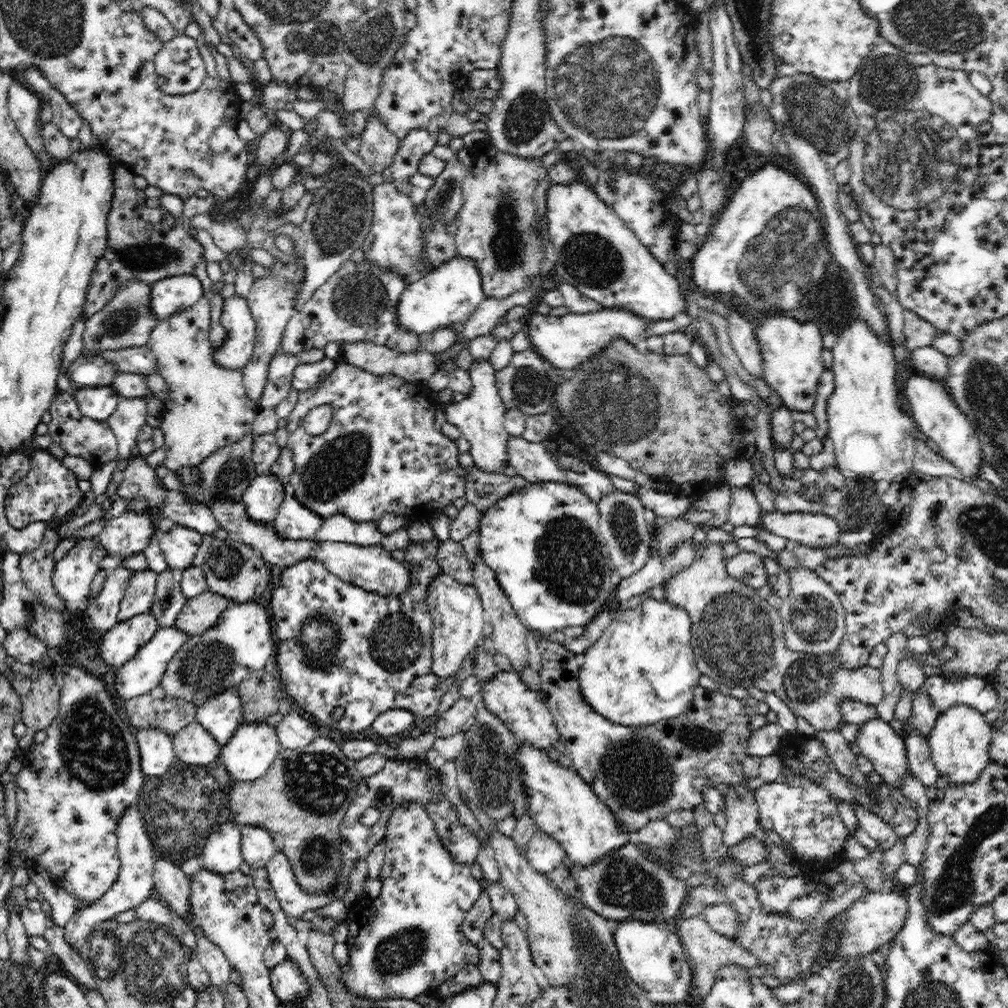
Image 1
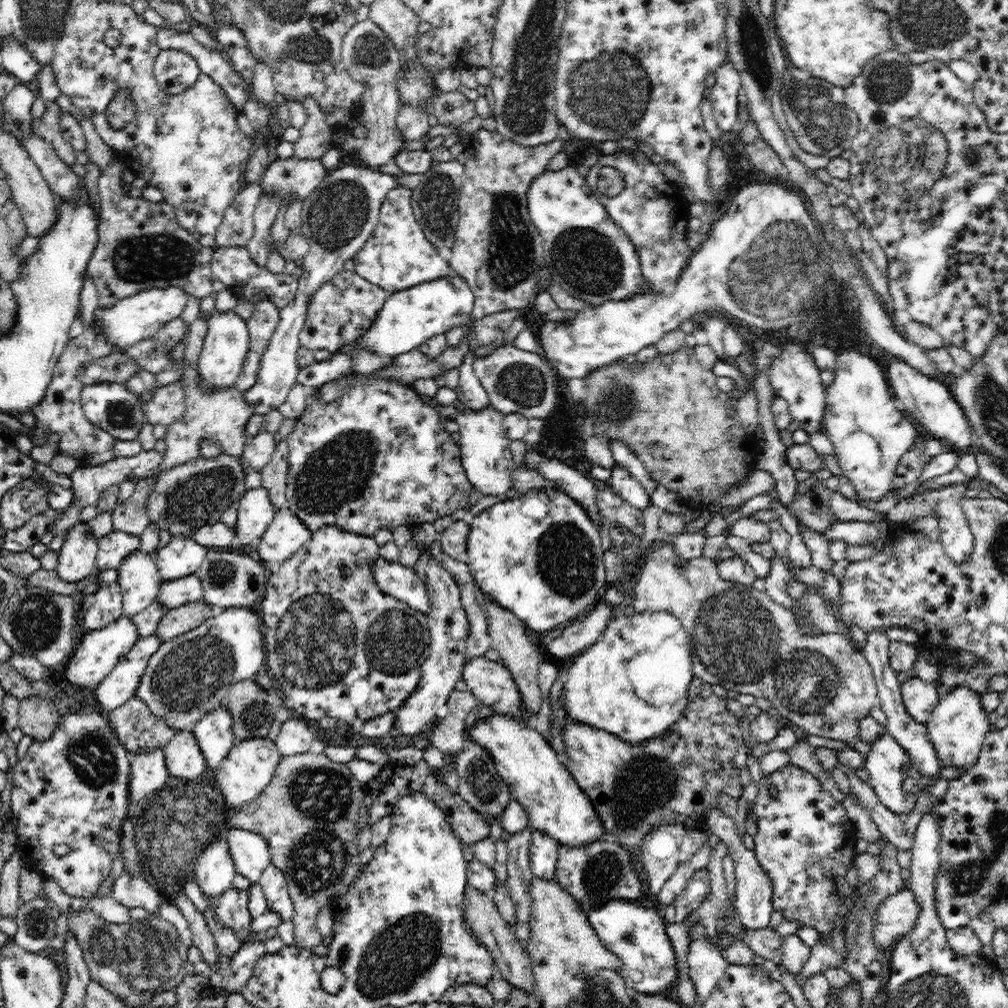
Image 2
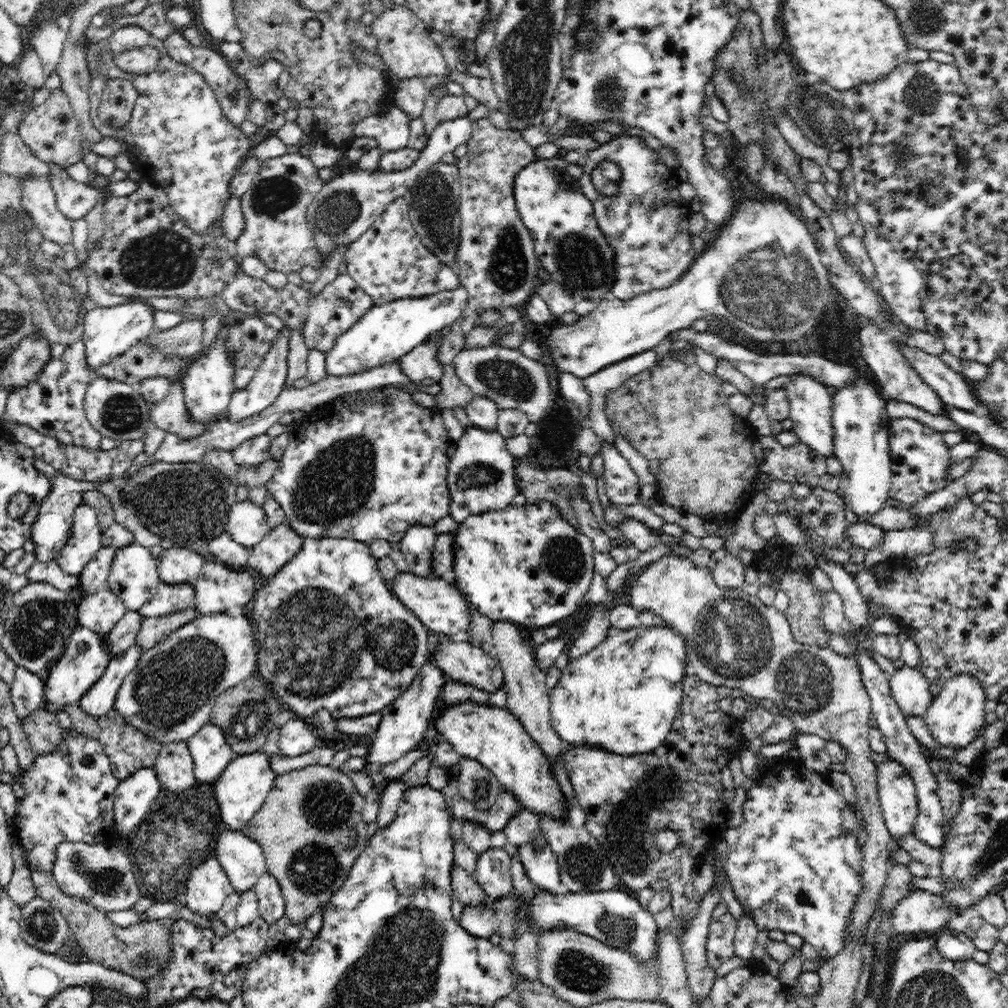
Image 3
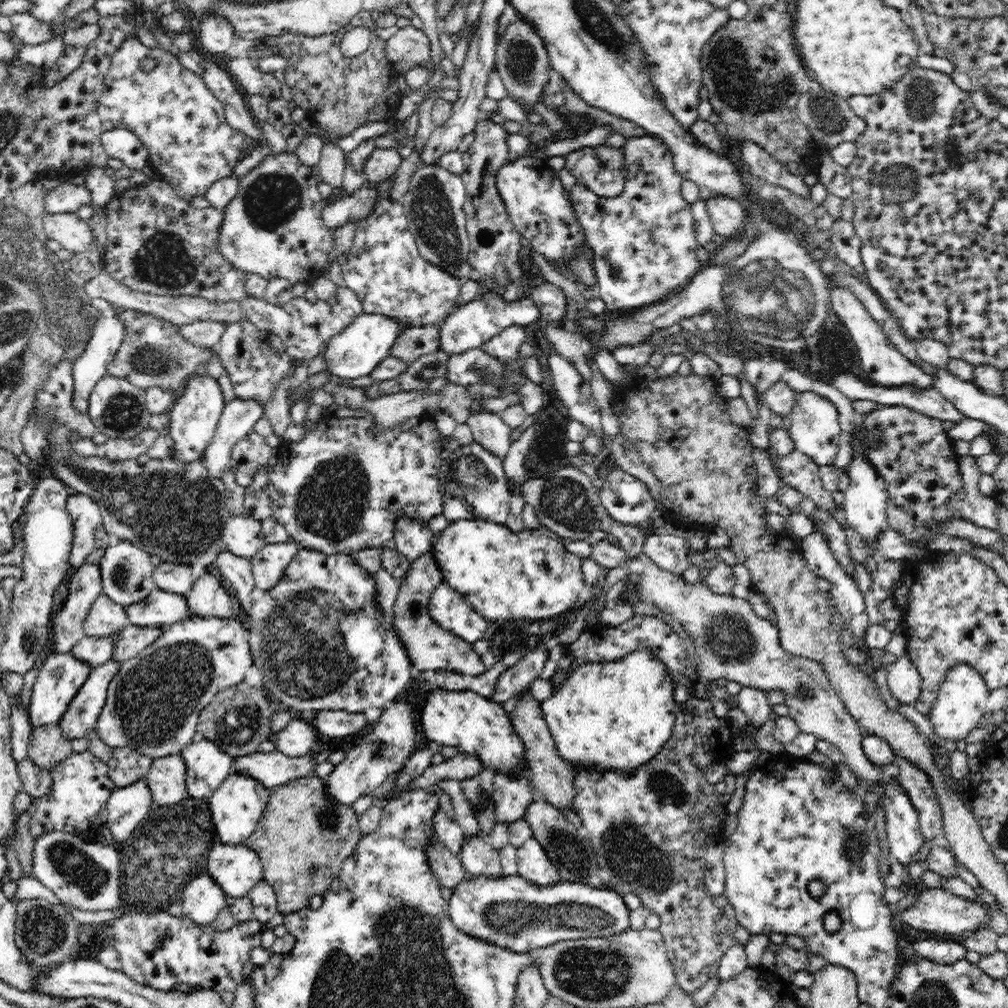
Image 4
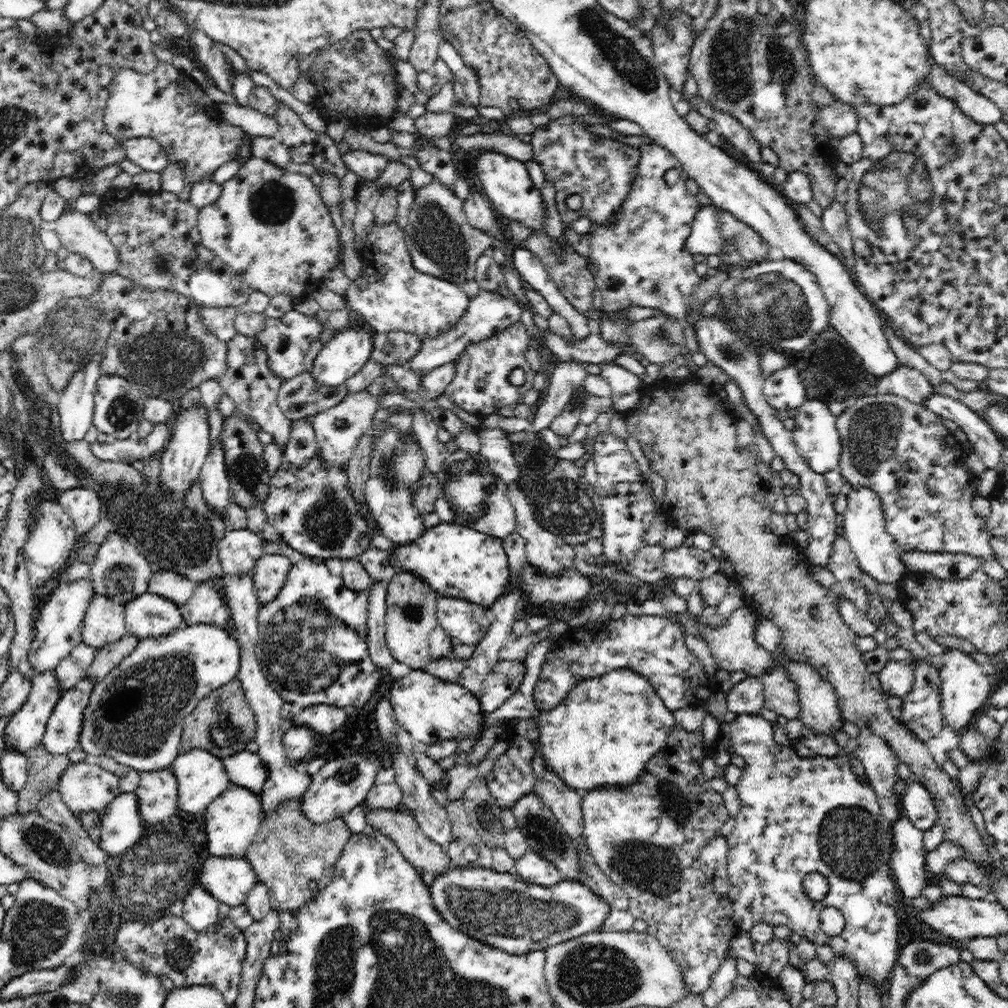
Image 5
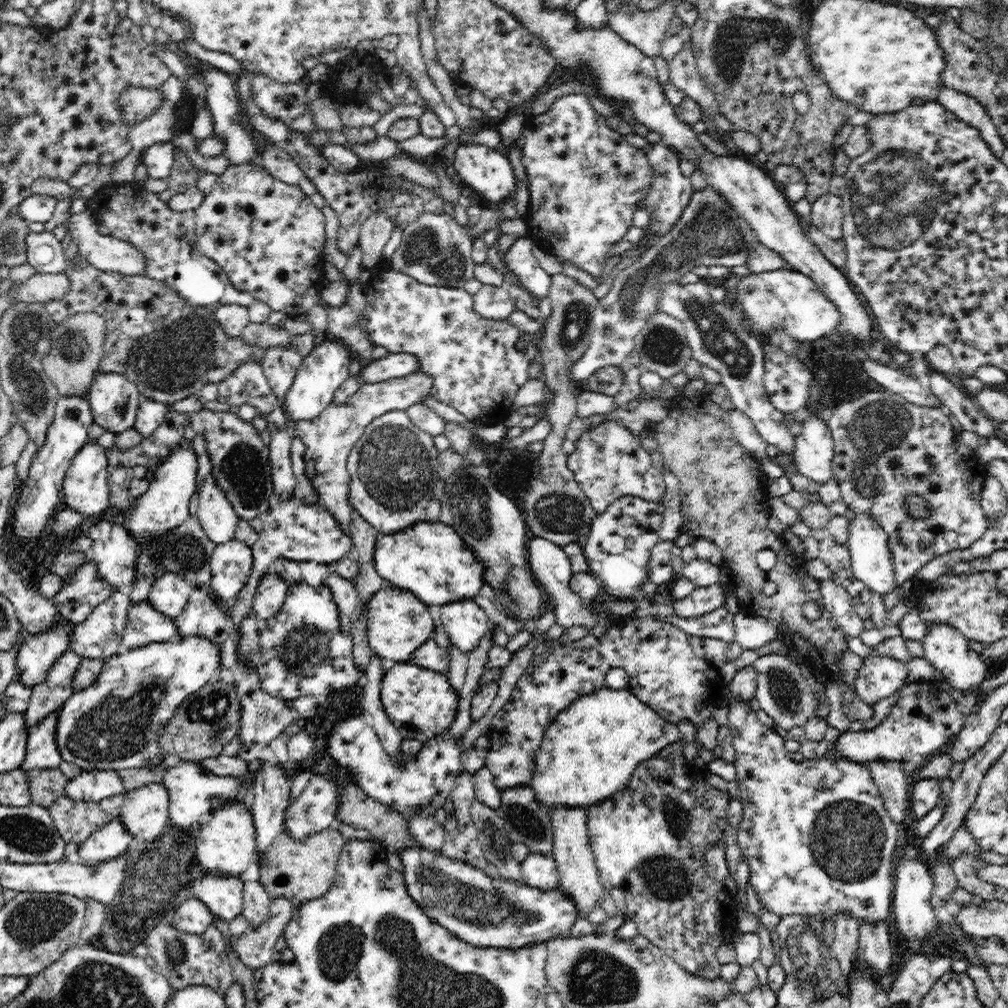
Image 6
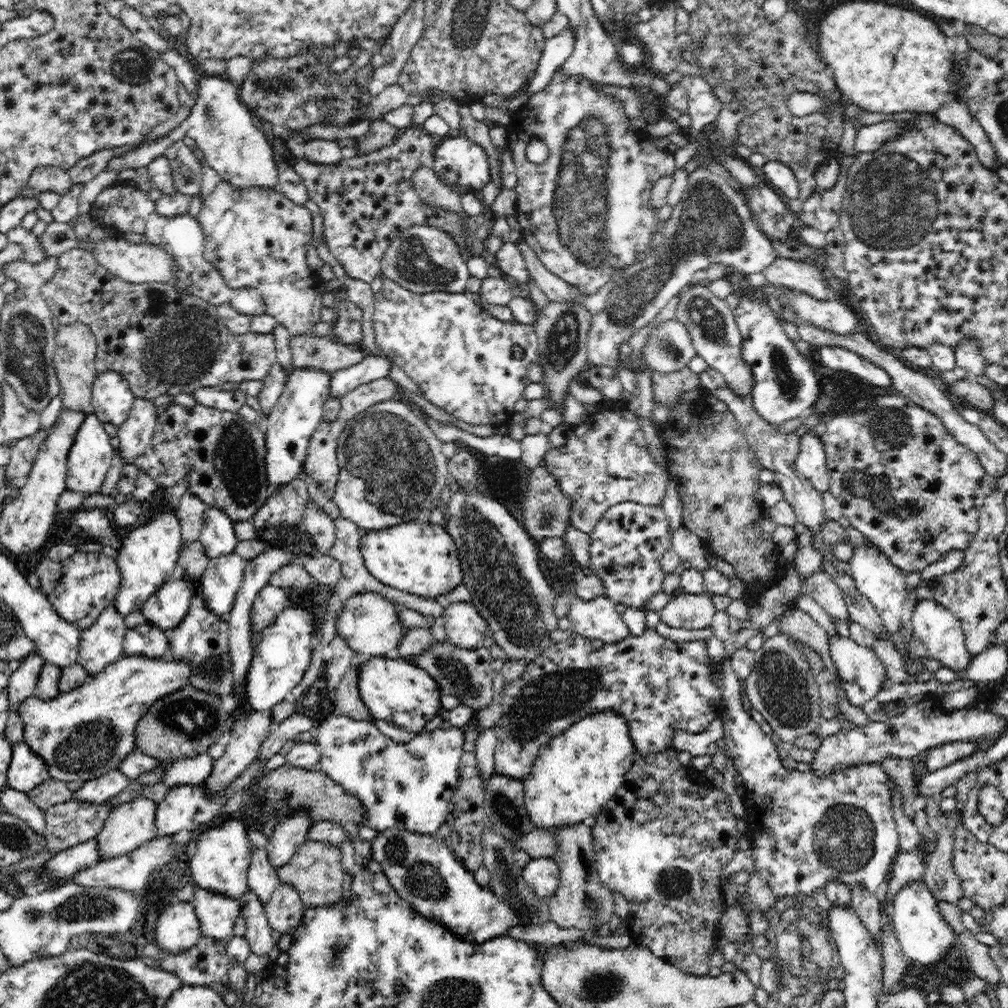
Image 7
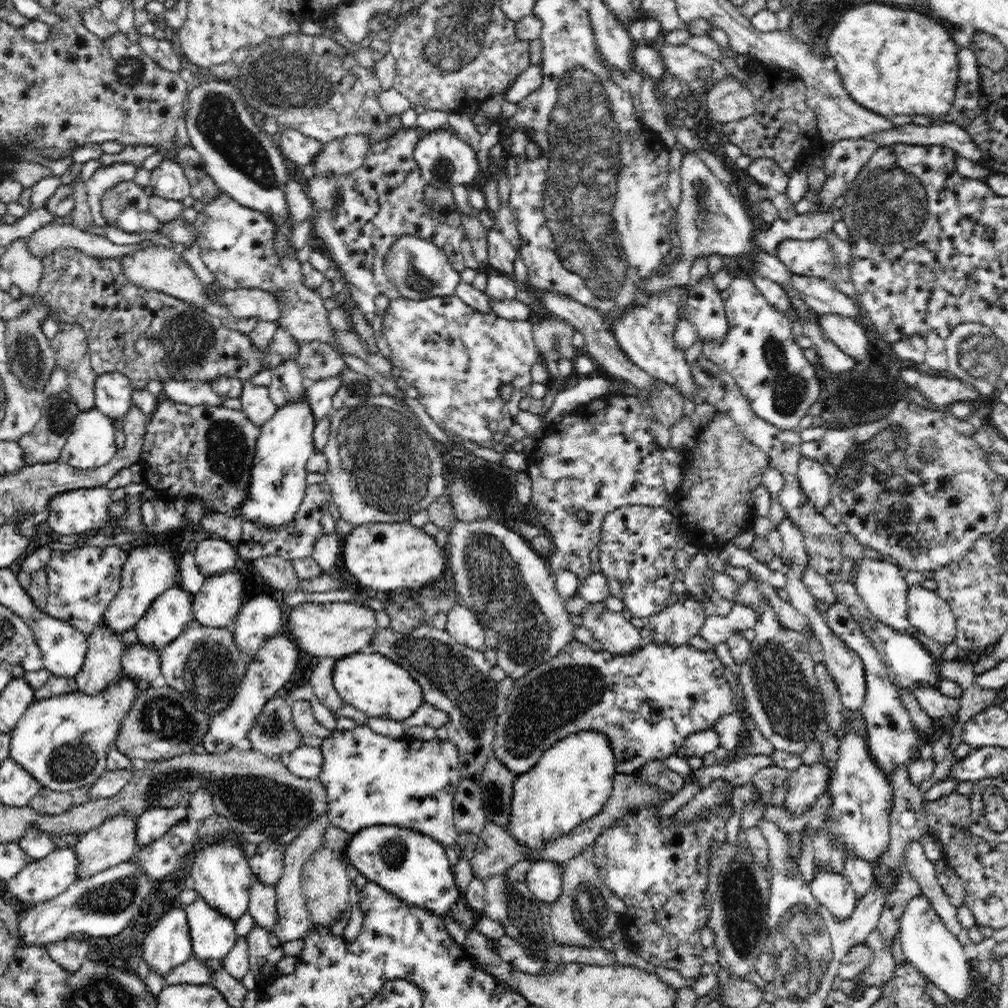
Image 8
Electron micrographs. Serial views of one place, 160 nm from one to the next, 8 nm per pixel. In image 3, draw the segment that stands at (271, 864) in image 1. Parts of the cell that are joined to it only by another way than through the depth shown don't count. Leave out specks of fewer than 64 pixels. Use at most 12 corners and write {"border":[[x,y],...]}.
{"border":[[264,873],[253,886],[259,916],[272,924],[285,916],[276,878]]}

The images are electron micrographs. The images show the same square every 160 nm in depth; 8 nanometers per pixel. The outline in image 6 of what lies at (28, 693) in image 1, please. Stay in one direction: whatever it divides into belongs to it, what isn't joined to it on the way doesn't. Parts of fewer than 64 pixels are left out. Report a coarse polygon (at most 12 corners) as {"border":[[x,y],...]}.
{"border":[[60,769],[26,774],[32,802],[49,807],[65,796]]}

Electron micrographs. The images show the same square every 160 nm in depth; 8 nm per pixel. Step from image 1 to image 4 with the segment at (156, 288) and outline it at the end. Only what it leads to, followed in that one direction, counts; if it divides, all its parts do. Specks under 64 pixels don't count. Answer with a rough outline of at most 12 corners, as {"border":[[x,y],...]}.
{"border":[[113,316],[94,321],[73,363],[72,409],[88,415],[96,383],[107,375],[124,338]]}

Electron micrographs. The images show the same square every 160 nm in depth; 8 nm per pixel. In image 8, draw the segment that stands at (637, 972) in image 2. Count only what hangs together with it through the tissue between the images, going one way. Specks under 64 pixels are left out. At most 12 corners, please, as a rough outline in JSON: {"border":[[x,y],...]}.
{"border":[[388,825],[336,855],[405,903],[465,932],[484,915],[460,897],[446,849]]}

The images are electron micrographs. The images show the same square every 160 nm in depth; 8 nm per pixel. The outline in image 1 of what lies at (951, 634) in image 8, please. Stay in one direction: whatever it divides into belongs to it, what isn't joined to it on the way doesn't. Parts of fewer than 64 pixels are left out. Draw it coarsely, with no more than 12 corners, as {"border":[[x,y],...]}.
{"border":[[969,705],[938,715],[931,757],[953,784],[988,764],[992,725]]}

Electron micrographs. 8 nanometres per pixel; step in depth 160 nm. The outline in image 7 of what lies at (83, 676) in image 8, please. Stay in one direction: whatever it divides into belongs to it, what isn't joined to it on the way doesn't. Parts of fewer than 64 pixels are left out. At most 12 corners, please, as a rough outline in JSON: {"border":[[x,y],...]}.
{"border":[[109,607],[81,632],[77,663],[95,677],[123,654],[127,627]]}

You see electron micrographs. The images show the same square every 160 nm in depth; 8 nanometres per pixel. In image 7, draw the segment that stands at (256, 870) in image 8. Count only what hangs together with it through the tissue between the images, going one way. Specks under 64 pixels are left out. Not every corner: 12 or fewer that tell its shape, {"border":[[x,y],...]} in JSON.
{"border":[[308,813],[284,817],[266,853],[278,870],[307,842]]}

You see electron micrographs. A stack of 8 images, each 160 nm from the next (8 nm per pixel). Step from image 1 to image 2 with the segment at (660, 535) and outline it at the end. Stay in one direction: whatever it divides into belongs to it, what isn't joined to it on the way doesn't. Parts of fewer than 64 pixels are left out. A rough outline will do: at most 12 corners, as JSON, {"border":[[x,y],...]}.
{"border":[[643,553],[630,606],[668,612],[692,675],[855,748],[880,703],[840,633],[804,635],[715,560]]}

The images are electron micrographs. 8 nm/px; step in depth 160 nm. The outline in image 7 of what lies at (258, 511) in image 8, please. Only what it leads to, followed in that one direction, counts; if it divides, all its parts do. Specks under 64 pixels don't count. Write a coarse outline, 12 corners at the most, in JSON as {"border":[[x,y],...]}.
{"border":[[298,370],[267,415],[273,492],[303,472],[330,373]]}

